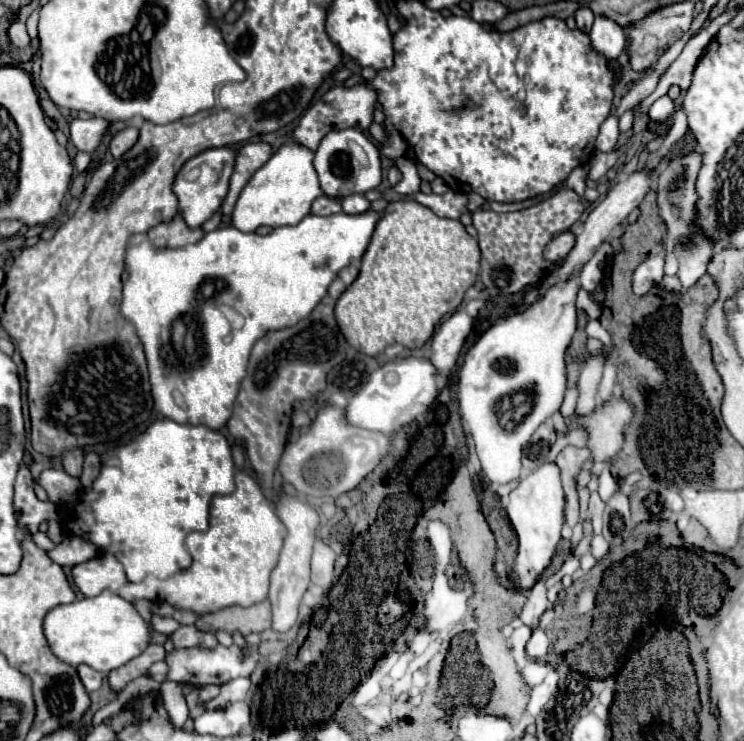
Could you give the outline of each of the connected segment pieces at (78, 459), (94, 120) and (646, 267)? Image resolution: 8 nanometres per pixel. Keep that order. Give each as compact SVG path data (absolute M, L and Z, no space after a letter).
M73 449L73 451L63 453L61 461L63 461L63 469L71 477L81 477L81 467L83 467L83 451L81 449Z
M91 117L91 119L73 119L71 123L71 141L79 151L95 151L99 143L103 143L105 135L111 131L111 121L101 119L101 117Z
M649 257L645 259L633 273L633 293L645 295L663 279L665 257Z

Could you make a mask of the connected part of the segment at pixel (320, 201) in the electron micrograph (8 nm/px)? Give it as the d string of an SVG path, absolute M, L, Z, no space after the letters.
M321 195L313 201L311 205L311 213L317 215L317 213L339 213L341 211L341 205L335 197L327 197L327 195Z

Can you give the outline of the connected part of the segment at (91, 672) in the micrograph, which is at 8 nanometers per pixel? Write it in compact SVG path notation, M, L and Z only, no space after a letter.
M79 665L77 667L77 673L79 673L79 679L83 683L83 687L87 691L97 691L101 687L101 681L103 681L103 675L95 669L91 669L89 665Z

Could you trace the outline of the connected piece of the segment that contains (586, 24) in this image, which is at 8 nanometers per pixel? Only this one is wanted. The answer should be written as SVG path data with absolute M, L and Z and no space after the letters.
M579 9L579 13L575 13L575 21L577 21L577 29L589 33L591 25L593 25L595 15L591 13L591 9Z

